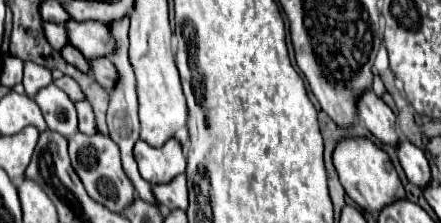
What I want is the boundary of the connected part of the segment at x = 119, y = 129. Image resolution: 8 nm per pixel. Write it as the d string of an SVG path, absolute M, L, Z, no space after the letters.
M121 19L117 23L111 23L111 35L115 37L117 41L117 51L113 55L113 63L119 71L119 81L115 85L115 89L111 91L111 103L109 103L109 111L107 111L107 125L109 125L109 135L111 139L119 145L121 149L121 161L123 161L123 169L125 173L129 175L129 179L133 181L135 185L135 191L141 199L145 201L151 201L155 203L155 197L151 193L151 185L139 175L137 171L137 163L133 159L133 145L135 141L139 139L139 117L137 117L137 93L135 93L135 75L133 75L133 69L131 69L131 63L127 59L127 29L129 29L129 19Z

